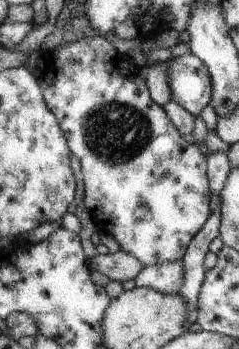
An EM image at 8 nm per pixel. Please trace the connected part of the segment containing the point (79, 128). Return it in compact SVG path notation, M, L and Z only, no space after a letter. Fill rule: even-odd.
M84 36L73 43L64 42L55 48L40 48L38 51L45 58L46 65L44 70L34 70L34 76L38 79L38 84L43 90L43 99L46 100L47 107L56 117L66 137L68 148L80 160L80 172L82 172L82 184L84 184L84 206L91 214L98 230L110 234L118 242L120 251L128 251L133 254L134 258L141 259L146 267L182 259L186 254L188 244L200 232L210 216L211 192L208 188L208 176L206 176L207 156L198 150L196 144L188 144L180 136L179 130L174 128L174 122L169 118L168 112L164 112L158 102L150 100L148 83L140 76L138 65L132 64L132 60L128 60L128 56L124 56L124 53L120 54L103 36Z

